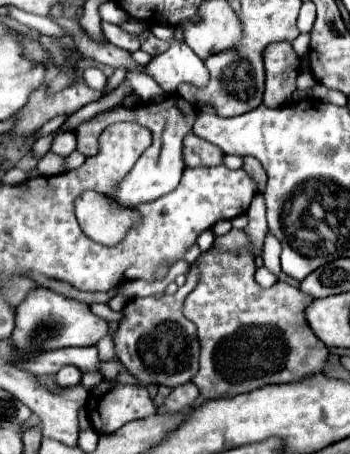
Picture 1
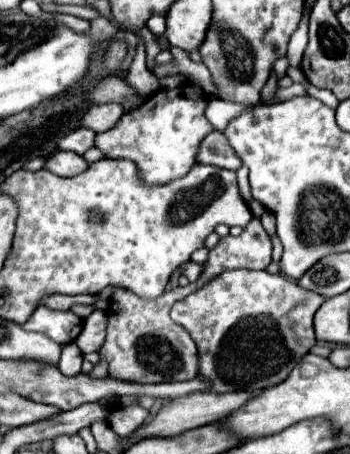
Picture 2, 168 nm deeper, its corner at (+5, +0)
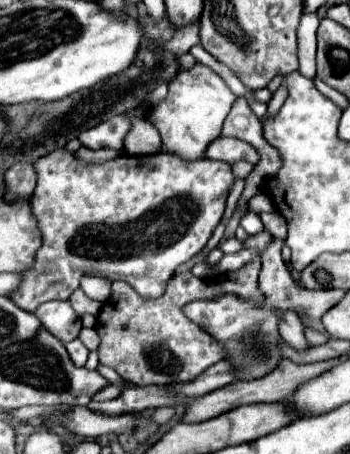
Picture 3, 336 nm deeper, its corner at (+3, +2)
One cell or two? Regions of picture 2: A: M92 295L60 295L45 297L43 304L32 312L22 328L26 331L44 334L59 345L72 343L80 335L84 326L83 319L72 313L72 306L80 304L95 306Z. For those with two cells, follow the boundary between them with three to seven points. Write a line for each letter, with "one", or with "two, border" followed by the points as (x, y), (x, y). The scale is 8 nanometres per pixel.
A: two, border (43, 304), (54, 309), (70, 310)

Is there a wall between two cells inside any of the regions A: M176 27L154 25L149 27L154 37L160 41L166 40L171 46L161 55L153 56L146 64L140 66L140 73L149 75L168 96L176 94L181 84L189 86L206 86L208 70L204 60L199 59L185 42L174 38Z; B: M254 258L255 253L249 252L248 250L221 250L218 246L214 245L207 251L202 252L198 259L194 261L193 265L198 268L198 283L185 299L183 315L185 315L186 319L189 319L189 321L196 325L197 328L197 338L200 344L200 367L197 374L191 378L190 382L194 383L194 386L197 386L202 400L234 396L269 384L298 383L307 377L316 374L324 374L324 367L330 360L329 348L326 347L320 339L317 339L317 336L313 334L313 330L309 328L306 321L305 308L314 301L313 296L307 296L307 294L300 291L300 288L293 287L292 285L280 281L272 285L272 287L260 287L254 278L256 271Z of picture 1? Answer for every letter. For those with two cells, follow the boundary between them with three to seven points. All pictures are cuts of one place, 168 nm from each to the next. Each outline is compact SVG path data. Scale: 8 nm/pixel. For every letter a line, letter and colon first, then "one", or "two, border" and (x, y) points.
A: one
B: one

